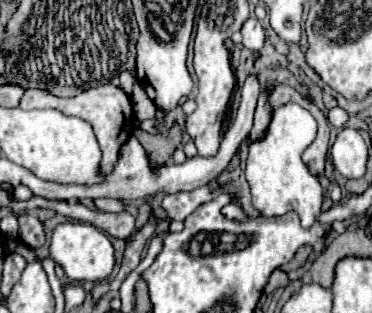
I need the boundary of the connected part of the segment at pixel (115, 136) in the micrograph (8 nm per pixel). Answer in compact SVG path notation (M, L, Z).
M103 84L103 86L91 88L91 90L75 96L75 98L55 98L55 96L51 96L47 92L25 90L25 94L23 94L21 102L19 102L19 108L23 108L23 110L57 108L67 116L77 116L77 118L87 120L93 126L93 130L97 134L97 142L99 142L101 152L103 152L103 158L99 162L101 174L111 174L113 172L113 168L117 164L117 158L119 158L119 150L129 140L129 132L133 130L133 118L135 118L129 96L119 86L113 86L113 84Z

